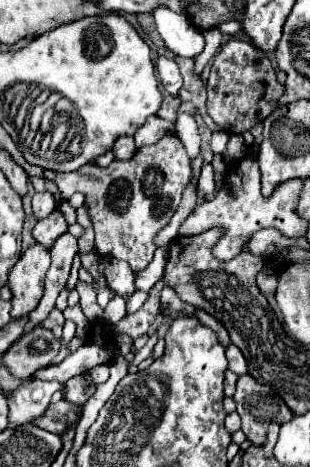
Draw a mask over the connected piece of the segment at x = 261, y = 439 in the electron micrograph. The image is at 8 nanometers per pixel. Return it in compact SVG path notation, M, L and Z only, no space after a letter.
M251 375L239 377L233 399L237 403L237 413L241 415L241 431L251 445L265 445L267 427L271 423L285 423L293 417L285 401L267 385L253 381Z

